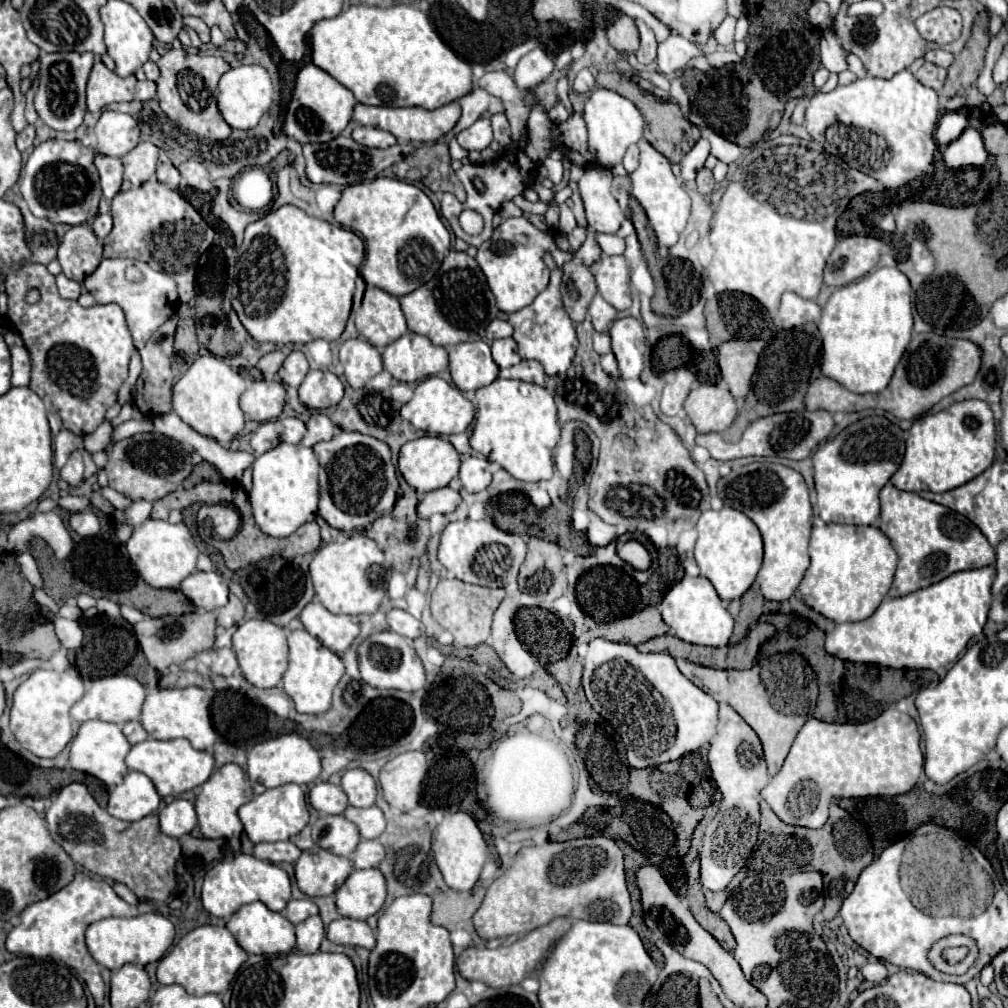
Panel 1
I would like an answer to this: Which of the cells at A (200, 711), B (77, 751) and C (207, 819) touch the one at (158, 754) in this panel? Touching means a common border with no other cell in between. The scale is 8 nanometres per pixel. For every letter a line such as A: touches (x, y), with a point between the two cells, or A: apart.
A: touches (183, 738)
B: touches (126, 756)
C: touches (204, 782)

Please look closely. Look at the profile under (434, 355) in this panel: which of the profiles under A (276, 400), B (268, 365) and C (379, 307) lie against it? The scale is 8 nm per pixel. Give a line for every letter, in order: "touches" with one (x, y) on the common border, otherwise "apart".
A: apart
B: apart
C: touches (395, 339)

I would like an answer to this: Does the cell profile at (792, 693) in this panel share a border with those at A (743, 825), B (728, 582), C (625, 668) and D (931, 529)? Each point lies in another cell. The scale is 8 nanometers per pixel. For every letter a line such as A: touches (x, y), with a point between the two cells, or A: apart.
A: touches (753, 730)
B: apart
C: touches (695, 684)
D: apart

